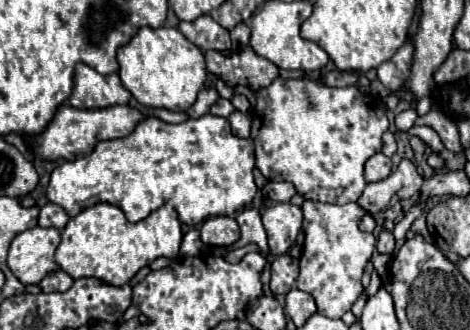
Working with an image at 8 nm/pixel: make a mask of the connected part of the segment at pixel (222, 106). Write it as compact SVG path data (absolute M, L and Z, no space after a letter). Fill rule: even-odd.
M219 98L211 108L209 108L209 114L213 114L213 116L223 116L223 118L227 118L231 112L233 112L235 108L233 108L233 104L229 102L229 100L225 100L225 98Z

